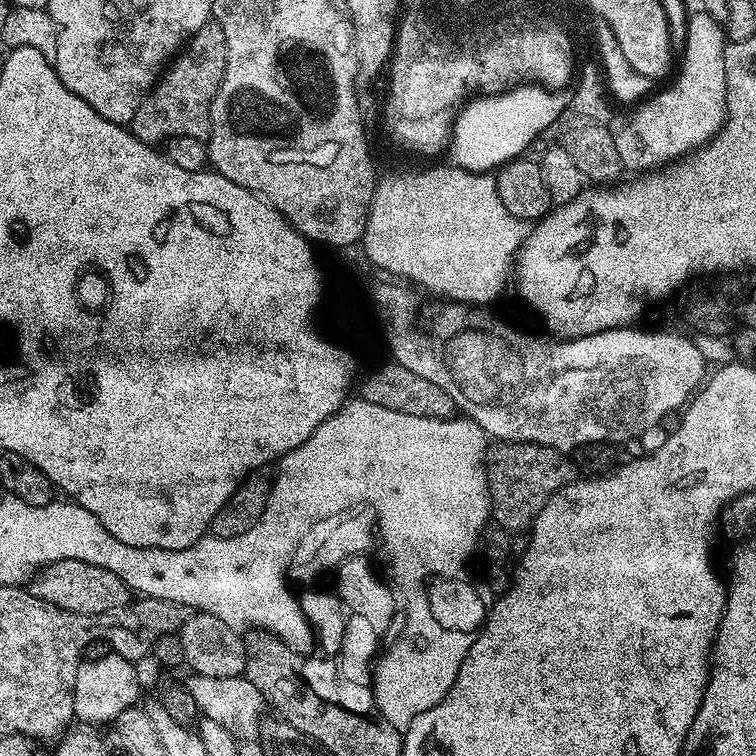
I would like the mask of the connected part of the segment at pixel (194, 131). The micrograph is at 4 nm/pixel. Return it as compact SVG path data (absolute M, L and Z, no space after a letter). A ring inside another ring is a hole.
M210 18L187 41L185 48L169 63L151 92L141 100L130 125L132 136L149 146L178 136L207 139L211 132L213 99L225 76L225 64L225 31L220 23Z

